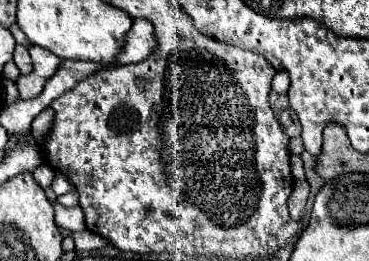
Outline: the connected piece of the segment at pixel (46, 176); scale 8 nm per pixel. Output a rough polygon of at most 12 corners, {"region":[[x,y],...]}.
{"region":[[48,165],[32,173],[42,189],[48,189],[54,179],[54,169]]}

